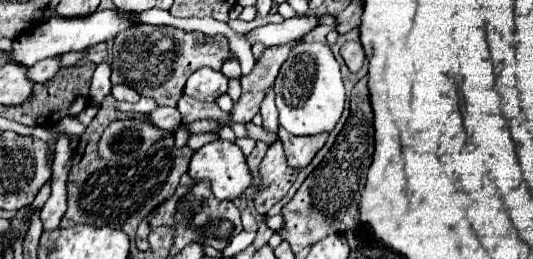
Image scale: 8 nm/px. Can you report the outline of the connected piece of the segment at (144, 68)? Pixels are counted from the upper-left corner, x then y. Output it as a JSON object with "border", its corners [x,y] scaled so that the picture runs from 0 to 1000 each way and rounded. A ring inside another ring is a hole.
{"border":[[[251,97],[214,151],[210,328],[240,328],[266,375],[289,382],[296,405],[330,413],[349,305],[375,259],[417,266],[420,236],[439,228],[428,151],[368,151],[368,127],[349,127],[311,97]]]}

